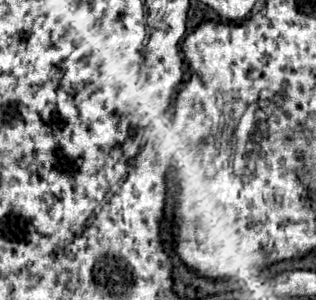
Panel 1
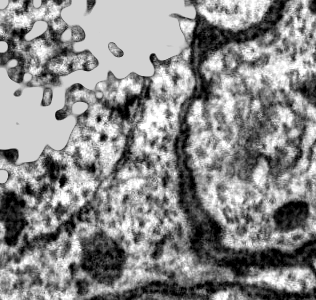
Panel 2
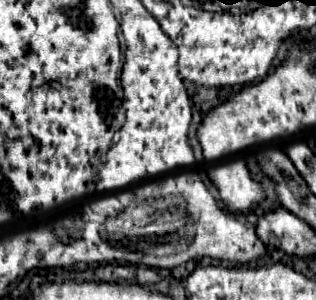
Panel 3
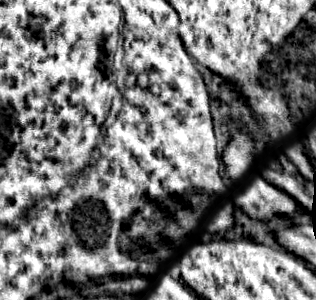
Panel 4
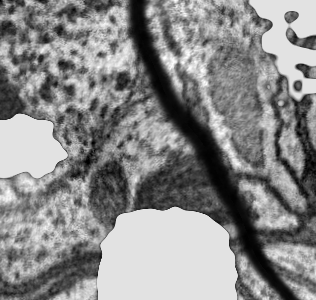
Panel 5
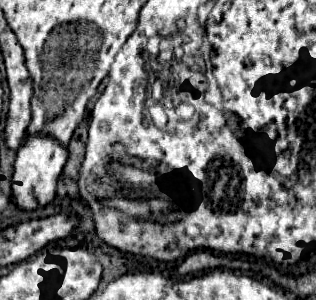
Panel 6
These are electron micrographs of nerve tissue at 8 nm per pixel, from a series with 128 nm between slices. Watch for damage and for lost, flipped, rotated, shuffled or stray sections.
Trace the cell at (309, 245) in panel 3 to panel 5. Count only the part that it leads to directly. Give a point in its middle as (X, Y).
(255, 207)

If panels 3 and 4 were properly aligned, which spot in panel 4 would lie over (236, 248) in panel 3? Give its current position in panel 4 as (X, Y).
(227, 230)

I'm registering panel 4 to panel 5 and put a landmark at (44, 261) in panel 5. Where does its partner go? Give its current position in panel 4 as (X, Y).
(29, 275)

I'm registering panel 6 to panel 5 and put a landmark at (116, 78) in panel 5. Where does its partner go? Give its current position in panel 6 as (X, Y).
(219, 87)

